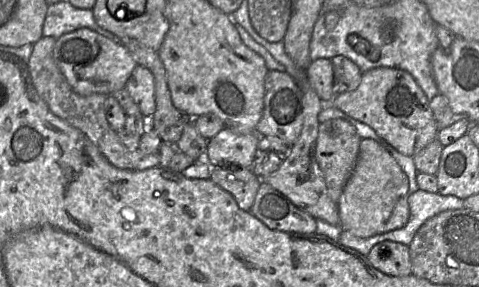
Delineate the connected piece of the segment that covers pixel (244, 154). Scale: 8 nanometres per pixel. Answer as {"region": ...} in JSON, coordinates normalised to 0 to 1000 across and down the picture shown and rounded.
{"region":[[[468,446],[434,488],[424,554],[443,585],[524,585],[543,470],[501,467]]]}

